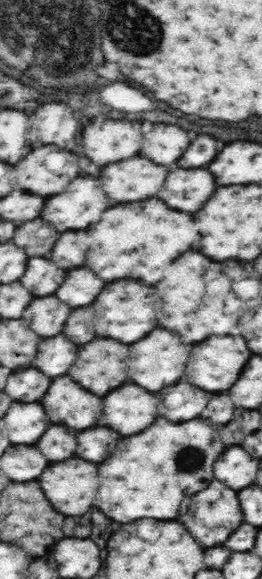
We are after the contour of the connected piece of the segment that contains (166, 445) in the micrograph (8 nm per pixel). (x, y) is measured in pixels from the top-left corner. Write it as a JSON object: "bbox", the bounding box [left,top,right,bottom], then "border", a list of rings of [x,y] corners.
{"bbox":[95,419,225,523],"border":[[[157,419],[151,427],[139,435],[125,437],[113,455],[99,465],[99,493],[95,505],[111,519],[129,523],[131,519],[175,519],[179,515],[181,501],[197,491],[203,491],[213,479],[213,463],[225,451],[215,425],[209,419],[191,419],[187,423],[169,423]]]}

